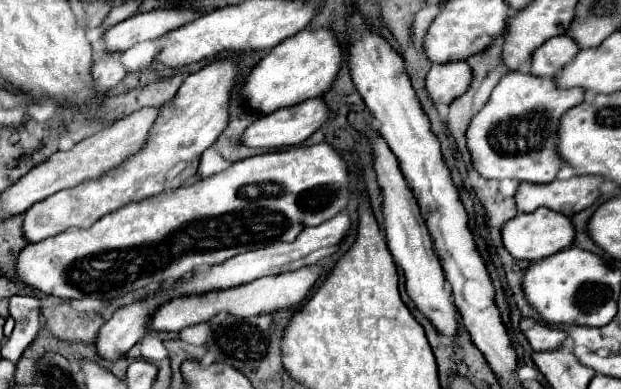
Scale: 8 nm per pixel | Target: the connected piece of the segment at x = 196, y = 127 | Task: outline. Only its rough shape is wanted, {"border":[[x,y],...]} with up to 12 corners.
{"border":[[216,58],[148,144],[24,212],[28,242],[190,184],[228,126],[240,66]]}

